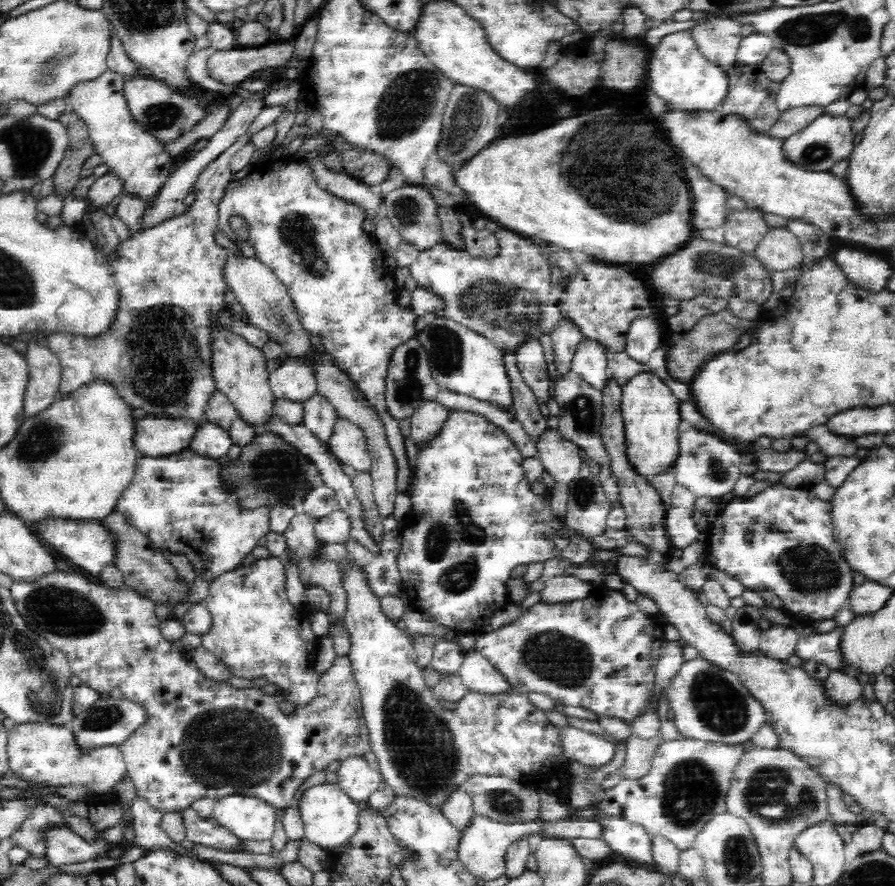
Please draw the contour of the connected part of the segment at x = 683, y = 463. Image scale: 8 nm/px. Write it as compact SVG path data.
M696 427L679 433L679 451L674 464L677 484L699 496L711 496L715 501L730 494L741 472L738 453L717 436L706 434Z

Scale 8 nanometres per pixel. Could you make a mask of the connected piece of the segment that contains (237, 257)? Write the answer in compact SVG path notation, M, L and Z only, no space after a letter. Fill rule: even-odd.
M239 247L236 250L225 248L225 255L219 266L219 276L225 290L232 292L236 303L244 309L246 322L266 332L268 339L280 343L287 356L296 356L305 353L308 349L313 350L309 342L310 334L303 330L303 326L298 321L288 287L258 257L244 255Z

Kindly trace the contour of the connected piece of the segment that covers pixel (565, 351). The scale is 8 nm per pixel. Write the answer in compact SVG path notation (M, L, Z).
M570 316L558 318L549 332L554 349L554 364L558 374L565 373L571 368L571 360L575 346L580 342L583 334Z

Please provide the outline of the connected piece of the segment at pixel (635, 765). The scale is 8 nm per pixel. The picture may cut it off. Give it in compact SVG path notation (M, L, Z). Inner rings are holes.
M660 732L653 738L629 736L624 742L626 746L624 776L641 777L650 768L652 757L661 741Z

